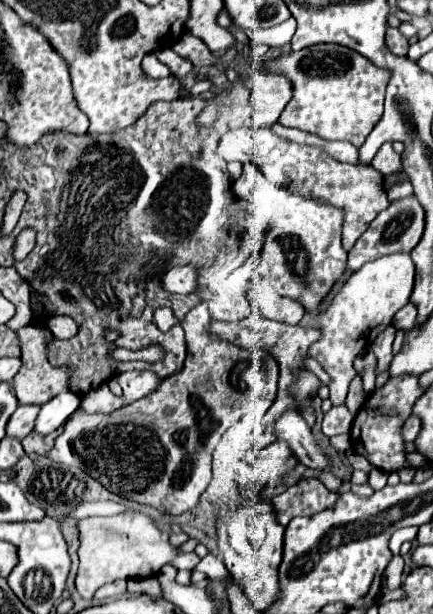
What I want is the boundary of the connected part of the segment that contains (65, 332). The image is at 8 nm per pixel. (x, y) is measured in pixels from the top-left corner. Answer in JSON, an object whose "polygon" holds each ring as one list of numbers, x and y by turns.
{"polygon":[[54,317,54,319,50,319,50,329,54,331,54,335,58,339,70,339,78,331,76,323,70,317]]}

